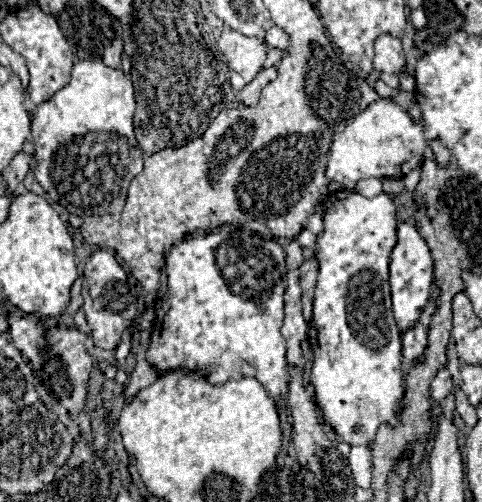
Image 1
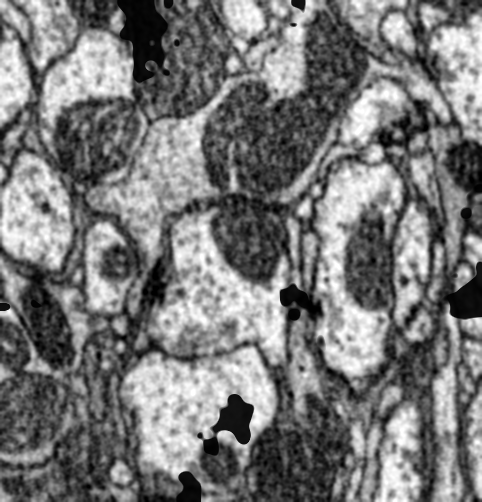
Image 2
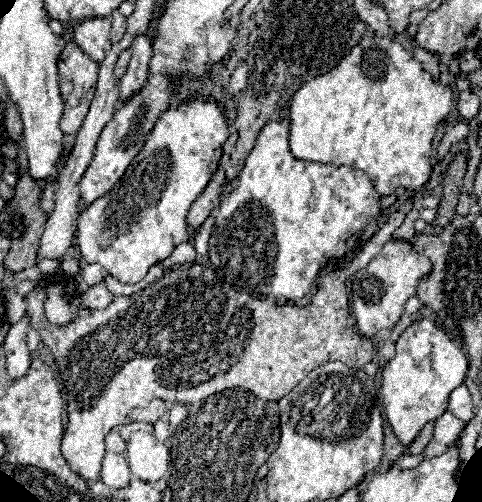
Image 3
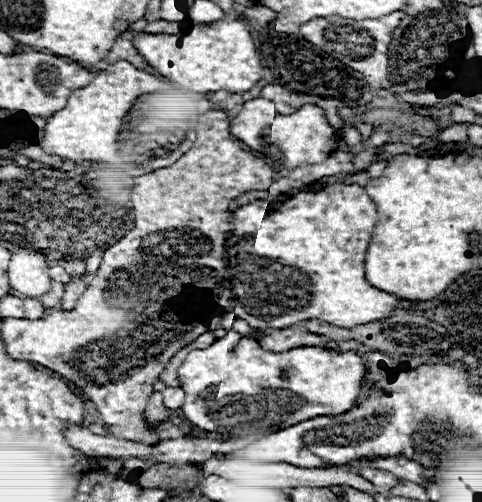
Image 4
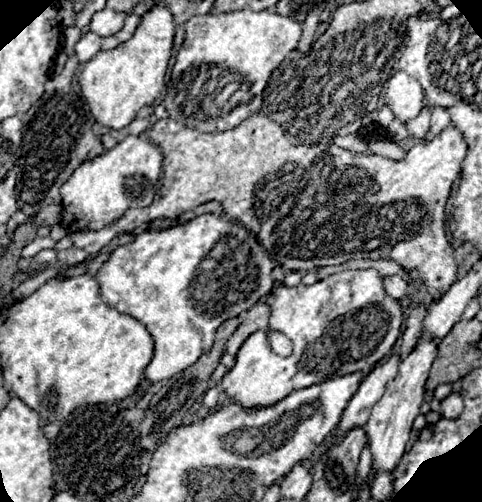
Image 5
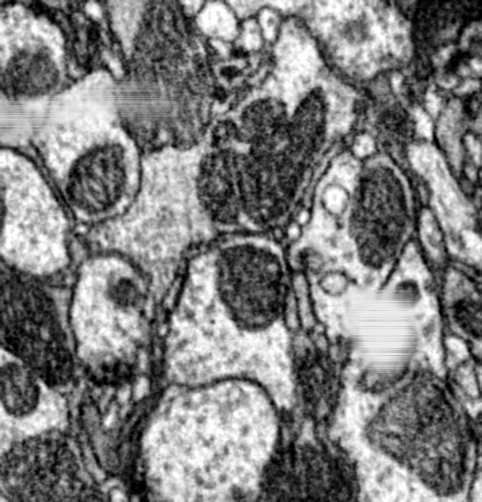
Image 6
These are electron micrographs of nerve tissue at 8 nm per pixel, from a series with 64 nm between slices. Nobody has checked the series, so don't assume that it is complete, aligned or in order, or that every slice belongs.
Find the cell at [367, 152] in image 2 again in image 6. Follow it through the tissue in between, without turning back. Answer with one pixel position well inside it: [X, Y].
[364, 146]

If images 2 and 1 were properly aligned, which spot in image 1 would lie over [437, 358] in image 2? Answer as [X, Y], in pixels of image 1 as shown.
[437, 388]

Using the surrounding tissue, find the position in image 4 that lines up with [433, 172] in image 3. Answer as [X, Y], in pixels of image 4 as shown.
[403, 145]

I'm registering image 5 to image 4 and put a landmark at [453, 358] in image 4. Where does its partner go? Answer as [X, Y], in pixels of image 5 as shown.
[154, 456]

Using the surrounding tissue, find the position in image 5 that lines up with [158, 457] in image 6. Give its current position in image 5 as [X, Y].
[28, 315]

